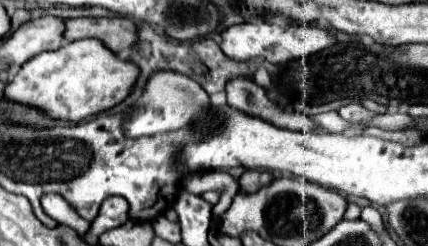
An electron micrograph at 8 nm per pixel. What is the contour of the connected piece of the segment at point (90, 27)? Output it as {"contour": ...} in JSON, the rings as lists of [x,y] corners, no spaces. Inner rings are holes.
{"contour":[[[76,17],[64,21],[64,39],[78,41],[78,39],[98,39],[102,41],[112,53],[122,53],[134,45],[134,31],[136,27],[132,21],[124,17],[110,17],[110,19],[94,19],[94,17]]]}

